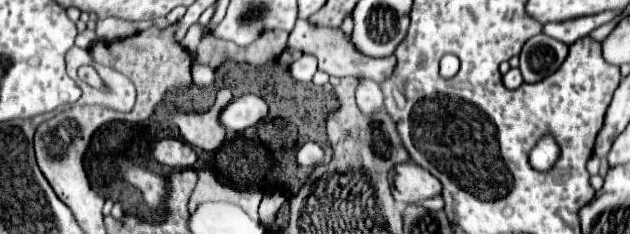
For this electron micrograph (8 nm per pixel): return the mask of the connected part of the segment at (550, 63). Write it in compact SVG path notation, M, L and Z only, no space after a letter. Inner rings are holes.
M539 33L531 37L521 49L521 75L525 83L537 83L547 75L555 73L567 57L567 45Z

